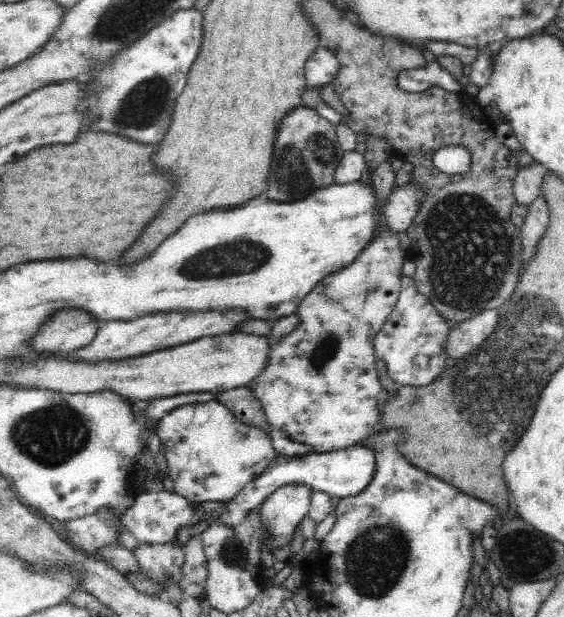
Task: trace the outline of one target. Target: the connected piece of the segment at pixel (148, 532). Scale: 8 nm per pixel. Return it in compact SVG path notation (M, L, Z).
M143 492L136 495L133 505L119 515L119 520L121 520L123 529L131 531L137 541L143 543L173 543L175 541L175 531L179 527L197 525L205 517L203 511L195 510L191 504L192 502L187 501L185 497L181 497L174 492Z

